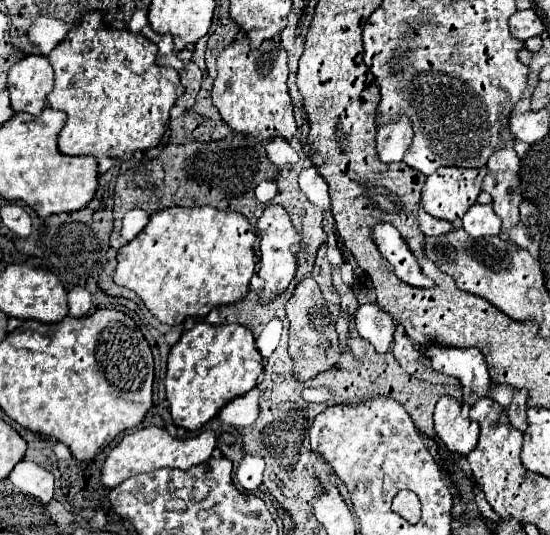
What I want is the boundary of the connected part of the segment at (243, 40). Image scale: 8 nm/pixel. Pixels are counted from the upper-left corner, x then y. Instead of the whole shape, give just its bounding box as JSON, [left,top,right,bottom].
[211,34,297,140]

